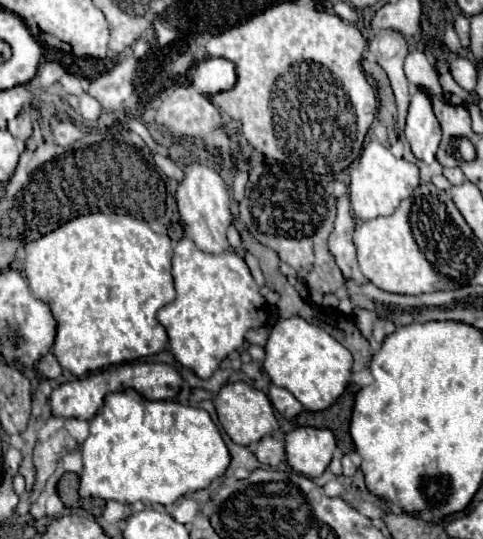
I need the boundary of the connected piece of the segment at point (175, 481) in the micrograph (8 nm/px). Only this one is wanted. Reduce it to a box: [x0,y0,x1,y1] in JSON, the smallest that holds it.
[78,390,230,506]

